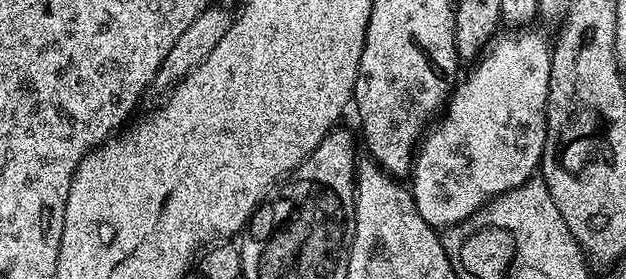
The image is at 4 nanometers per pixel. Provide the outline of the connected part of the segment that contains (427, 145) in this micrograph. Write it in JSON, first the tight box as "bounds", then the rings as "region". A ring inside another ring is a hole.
{"bounds":[412,30,552,230],"region":[[[530,30],[507,31],[507,36],[499,35],[487,47],[477,63],[471,67],[475,68],[471,70],[470,77],[455,87],[440,119],[425,133],[421,141],[412,169],[412,191],[418,213],[435,230],[458,224],[501,192],[519,188],[535,175],[539,167],[545,144],[552,44],[540,33],[528,31]]]}

